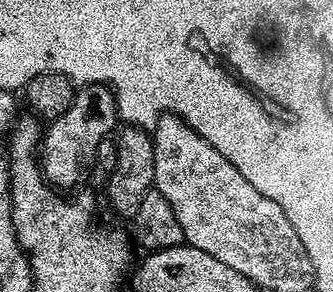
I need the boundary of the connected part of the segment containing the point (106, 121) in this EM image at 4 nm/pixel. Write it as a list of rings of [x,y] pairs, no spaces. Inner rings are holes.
[[[109,85],[81,86],[75,92],[74,98],[72,99],[72,107],[68,107],[68,111],[64,111],[64,115],[60,115],[55,121],[51,121],[45,126],[40,142],[40,164],[42,173],[47,181],[59,191],[74,191],[70,189],[76,188],[85,179],[86,172],[90,168],[92,170],[95,168],[100,143],[115,132],[119,121],[116,99]]]

